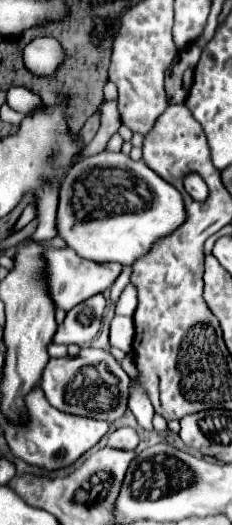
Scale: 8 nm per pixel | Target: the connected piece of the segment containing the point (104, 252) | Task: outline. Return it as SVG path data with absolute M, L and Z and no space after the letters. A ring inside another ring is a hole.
M99 152L77 162L65 176L61 186L61 200L57 212L59 236L65 238L79 256L93 262L119 262L129 266L145 256L161 238L173 234L187 220L181 192L157 176L143 160L135 162L123 152Z

